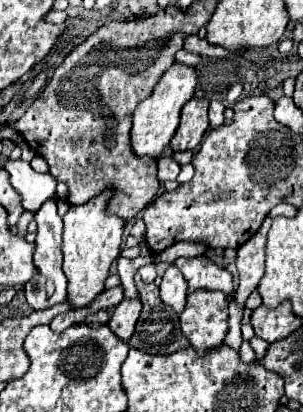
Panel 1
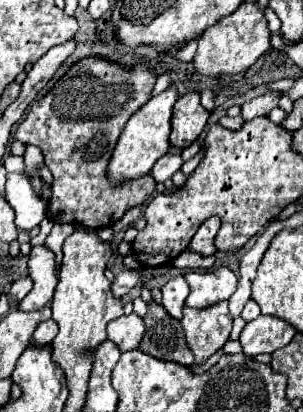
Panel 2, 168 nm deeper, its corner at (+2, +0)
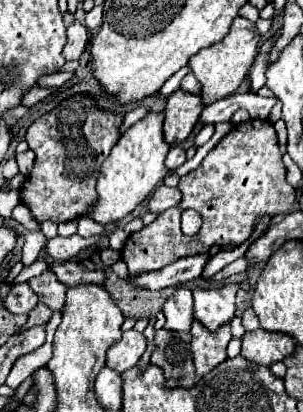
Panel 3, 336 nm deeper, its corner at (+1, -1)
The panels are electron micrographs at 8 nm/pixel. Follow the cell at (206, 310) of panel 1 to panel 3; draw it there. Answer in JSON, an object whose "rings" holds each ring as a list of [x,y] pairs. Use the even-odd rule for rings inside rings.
{"rings":[[[193,321],[191,327],[191,351],[197,375],[203,377],[211,369],[215,369],[221,361],[227,359],[225,347],[231,341],[231,329],[229,325],[223,325],[219,331],[209,333],[205,327],[201,327],[199,321]]]}

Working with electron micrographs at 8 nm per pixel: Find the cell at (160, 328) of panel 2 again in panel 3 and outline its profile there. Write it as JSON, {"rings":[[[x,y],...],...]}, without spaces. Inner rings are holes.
{"rings":[[[159,329],[155,333],[155,351],[151,355],[151,365],[159,367],[165,379],[179,379],[181,387],[185,389],[195,385],[195,367],[189,355],[189,343],[189,333]]]}

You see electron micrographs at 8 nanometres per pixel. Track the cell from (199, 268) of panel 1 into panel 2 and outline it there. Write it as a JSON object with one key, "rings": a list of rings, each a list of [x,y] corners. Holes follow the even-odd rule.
{"rings":[[[220,266],[214,272],[186,272],[182,274],[190,286],[186,304],[192,308],[206,308],[220,300],[228,300],[238,284],[236,274],[228,266]]]}

